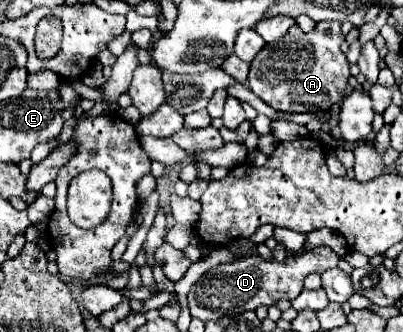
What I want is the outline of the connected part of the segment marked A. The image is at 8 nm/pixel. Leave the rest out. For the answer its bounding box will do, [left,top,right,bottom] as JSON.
[250,21,350,111]

